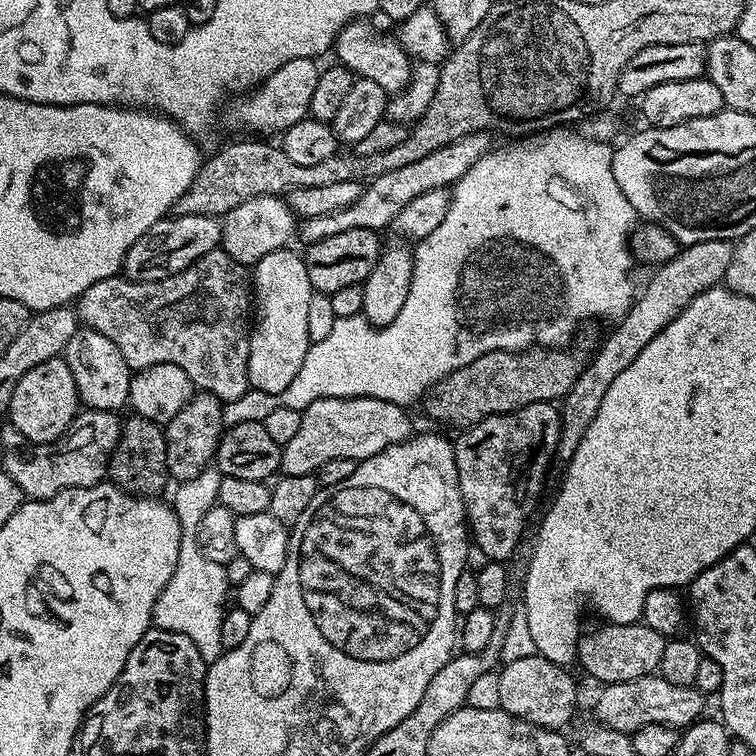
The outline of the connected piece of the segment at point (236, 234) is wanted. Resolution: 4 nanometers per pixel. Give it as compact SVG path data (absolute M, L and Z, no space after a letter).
M259 196L246 198L242 206L234 206L220 220L220 248L230 258L245 266L254 266L266 254L274 254L274 250L289 247L298 232L298 217L290 210L285 199L279 196Z

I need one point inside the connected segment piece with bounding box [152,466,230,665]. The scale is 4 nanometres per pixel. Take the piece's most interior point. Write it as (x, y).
(192, 603)

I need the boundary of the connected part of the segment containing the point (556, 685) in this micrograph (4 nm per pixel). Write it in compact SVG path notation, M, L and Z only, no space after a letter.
M538 655L505 663L499 669L496 687L500 708L509 712L513 720L525 720L543 728L567 729L576 712L576 684L568 672L571 671L567 667Z

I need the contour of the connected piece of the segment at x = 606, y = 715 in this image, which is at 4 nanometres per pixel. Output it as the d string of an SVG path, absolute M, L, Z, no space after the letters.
M660 674L651 676L639 676L630 682L618 682L617 684L606 684L599 689L600 697L596 700L596 716L601 725L610 730L618 730L619 732L634 733L642 726L650 726L651 724L661 724L662 726L670 726L677 730L683 730L690 724L695 724L701 719L704 708L705 697L700 691L693 686L684 687L675 685Z

